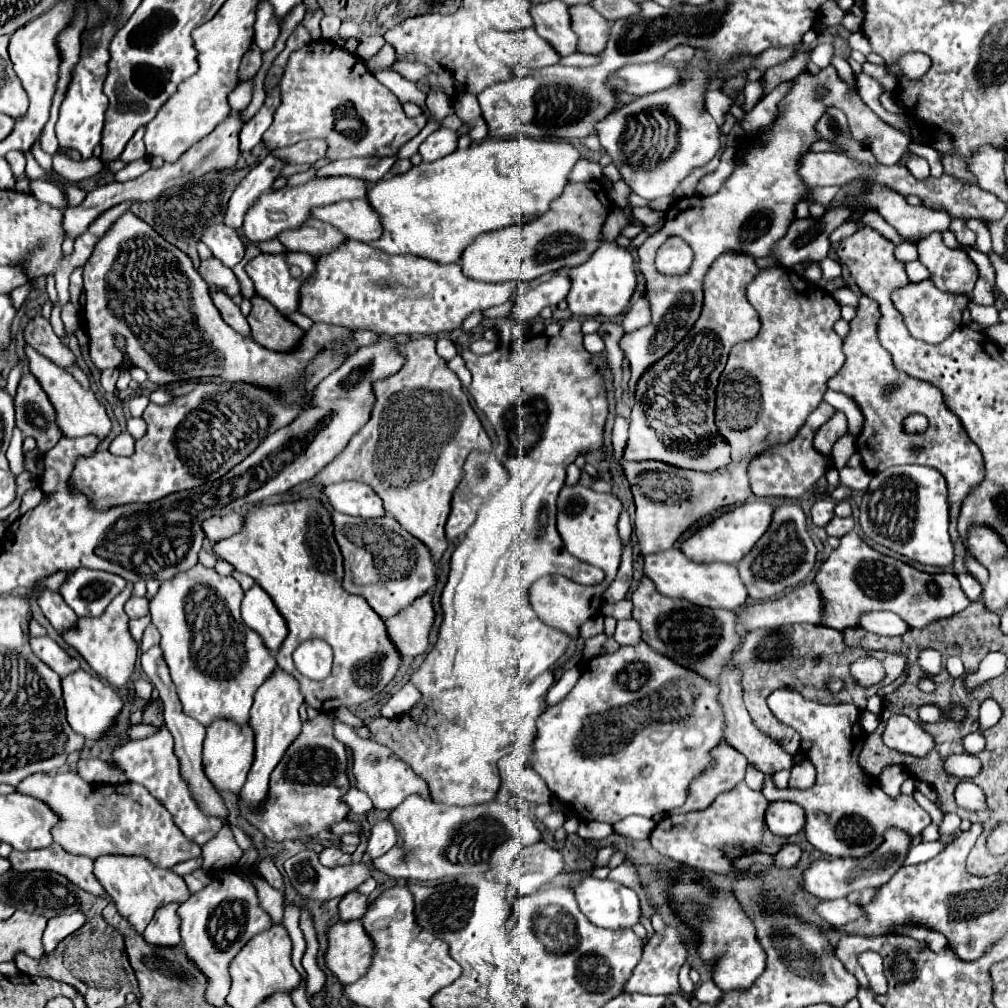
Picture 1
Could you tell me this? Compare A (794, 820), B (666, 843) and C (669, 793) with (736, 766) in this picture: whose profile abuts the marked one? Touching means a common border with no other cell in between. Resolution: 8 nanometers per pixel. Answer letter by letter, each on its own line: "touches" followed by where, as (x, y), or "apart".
A: apart
B: touches (710, 803)
C: touches (700, 774)

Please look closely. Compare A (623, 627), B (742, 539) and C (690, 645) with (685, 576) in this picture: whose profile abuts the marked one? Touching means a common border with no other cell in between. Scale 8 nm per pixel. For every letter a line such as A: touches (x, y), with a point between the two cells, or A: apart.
A: apart
B: touches (703, 562)
C: touches (685, 598)

